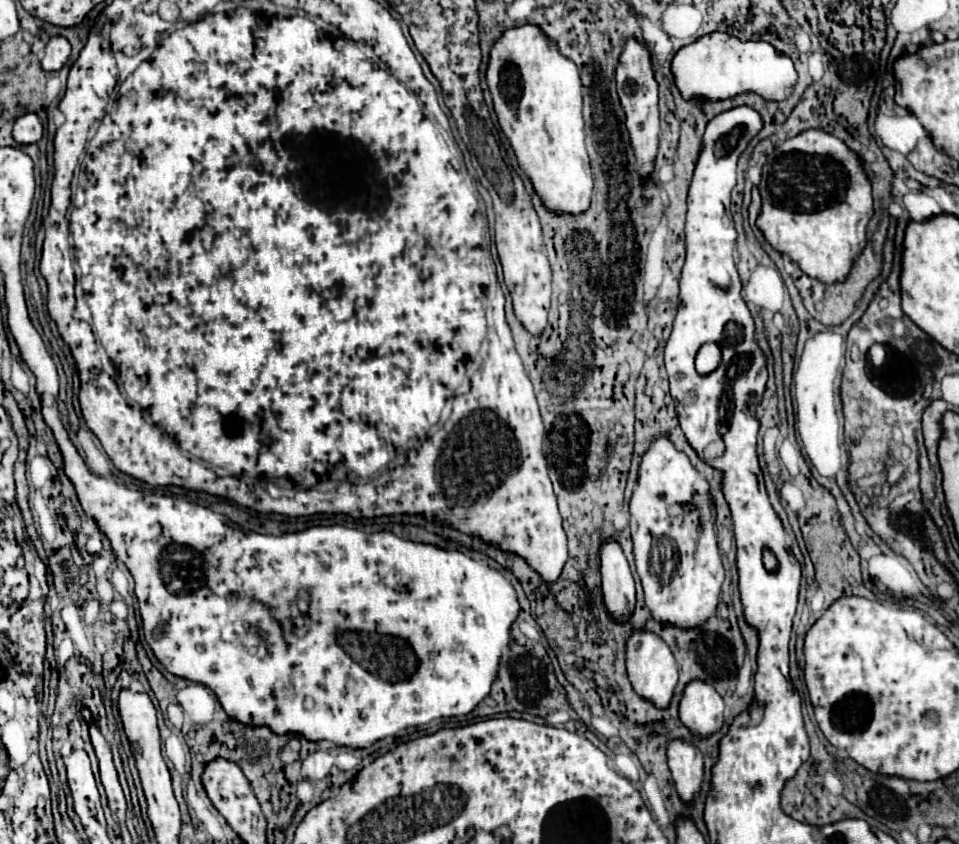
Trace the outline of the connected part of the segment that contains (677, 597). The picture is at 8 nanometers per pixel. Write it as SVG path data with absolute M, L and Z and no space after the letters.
M666 433L658 435L642 455L638 469L638 485L630 501L630 515L638 523L636 533L632 533L636 571L644 587L646 605L652 611L654 619L666 621L670 625L690 627L698 625L698 621L706 621L706 617L712 617L724 581L724 567L714 531L716 507L710 495L710 483L690 463L688 455L674 447Z

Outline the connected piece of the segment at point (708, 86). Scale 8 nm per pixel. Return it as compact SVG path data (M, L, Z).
M718 31L682 47L672 59L672 73L676 87L686 99L706 97L710 101L736 97L746 91L754 91L766 101L782 101L786 91L798 81L796 67L786 53L776 51L776 47L764 41L742 43L740 39Z

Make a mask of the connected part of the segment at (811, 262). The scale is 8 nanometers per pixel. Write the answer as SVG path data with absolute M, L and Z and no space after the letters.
M808 129L784 141L774 149L772 155L768 155L764 163L760 195L762 213L756 225L776 251L786 253L806 275L826 285L848 279L854 261L868 245L868 223L874 215L874 197L872 183L862 167L860 157L844 141L822 129Z

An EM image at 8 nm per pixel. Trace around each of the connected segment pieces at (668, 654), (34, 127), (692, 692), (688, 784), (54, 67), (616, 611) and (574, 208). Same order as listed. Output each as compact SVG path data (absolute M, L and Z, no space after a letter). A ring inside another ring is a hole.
M644 629L632 631L632 635L626 641L626 669L628 669L628 679L638 695L646 697L648 701L654 701L654 705L658 705L660 709L668 707L674 687L678 683L678 667L670 647L660 635Z
M24 113L14 123L14 139L20 145L30 145L30 143L40 141L42 131L44 131L44 127L42 127L42 123L40 123L36 113Z
M692 679L680 699L680 719L682 723L702 735L708 737L718 731L724 723L724 699L720 693L702 679Z
M672 739L668 743L668 767L678 795L684 801L692 801L692 797L700 791L704 777L700 749L686 739Z
M50 37L44 49L42 69L44 71L58 71L70 57L70 43L66 37Z
M604 541L600 547L600 571L602 571L602 591L608 611L616 621L626 621L636 603L634 579L630 565L622 553L618 541Z
M526 23L502 31L496 39L486 81L494 97L498 123L542 203L550 209L582 213L590 205L592 173L584 147L582 83L574 61L560 53L558 43L540 25Z

